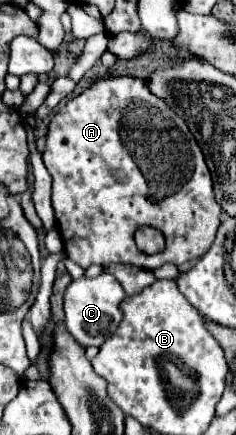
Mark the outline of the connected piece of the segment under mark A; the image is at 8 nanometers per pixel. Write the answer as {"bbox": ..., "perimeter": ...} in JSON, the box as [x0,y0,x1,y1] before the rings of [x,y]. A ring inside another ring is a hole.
{"bbox":[42,77,220,269],"perimeter":[[[106,77],[100,79],[96,83],[92,83],[86,91],[82,91],[78,97],[74,97],[72,101],[66,103],[64,109],[60,109],[50,125],[48,125],[48,135],[46,135],[46,149],[42,153],[44,165],[52,175],[52,207],[56,211],[56,221],[58,221],[58,231],[62,235],[64,241],[64,251],[66,255],[82,265],[82,267],[90,267],[90,265],[112,265],[112,263],[126,263],[126,265],[134,265],[140,269],[156,269],[164,263],[174,263],[174,265],[182,265],[186,261],[198,259],[202,257],[208,247],[214,241],[216,235],[216,227],[220,227],[220,205],[214,201],[214,193],[212,193],[212,179],[210,179],[210,171],[206,167],[202,149],[198,147],[194,135],[190,133],[188,125],[168,107],[164,105],[164,99],[152,95],[148,83],[144,79],[138,77]],[[142,225],[154,225],[156,229],[160,229],[166,237],[166,249],[158,255],[146,255],[142,253],[136,243],[134,243],[134,231]]]}

